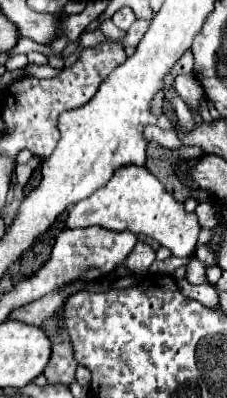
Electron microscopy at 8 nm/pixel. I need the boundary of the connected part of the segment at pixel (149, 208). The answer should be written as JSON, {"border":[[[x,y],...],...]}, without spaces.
{"border":[[[122,166],[122,170],[114,170],[114,178],[110,178],[110,182],[106,186],[102,186],[100,190],[94,192],[94,196],[78,202],[66,216],[66,226],[76,228],[76,226],[102,226],[106,230],[114,230],[114,232],[124,232],[130,230],[136,236],[148,236],[158,240],[162,246],[170,248],[174,256],[190,256],[194,252],[196,240],[198,240],[198,232],[200,232],[200,224],[196,214],[186,214],[184,206],[180,202],[176,202],[166,188],[160,184],[160,180],[148,172],[144,166]]]}

